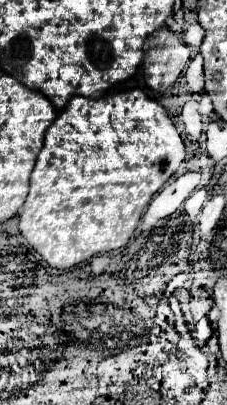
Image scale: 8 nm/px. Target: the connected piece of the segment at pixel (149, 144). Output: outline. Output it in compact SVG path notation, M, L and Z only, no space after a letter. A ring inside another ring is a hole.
M131 89L131 91L123 91L123 93L115 93L115 95L105 95L101 99L85 99L85 97L73 97L65 111L59 113L59 117L53 121L53 125L47 129L45 133L45 145L39 153L39 159L35 163L35 169L31 173L31 181L29 181L29 195L27 195L27 201L25 205L21 207L19 211L19 233L25 237L27 241L27 247L37 251L49 267L55 267L55 269L71 269L95 255L101 255L101 253L107 253L107 251L113 251L113 249L119 249L119 247L125 247L143 215L143 211L147 209L151 197L159 191L159 175L167 175L167 179L179 169L179 165L183 163L185 159L185 149L183 149L183 141L173 125L173 121L169 119L167 111L163 109L163 105L159 105L155 99L147 97L141 89ZM159 143L167 143L167 147L159 151Z

